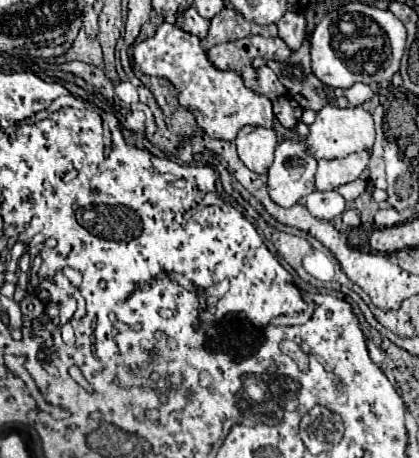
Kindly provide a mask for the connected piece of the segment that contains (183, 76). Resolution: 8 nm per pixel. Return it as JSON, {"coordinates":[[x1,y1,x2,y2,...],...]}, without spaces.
{"coordinates":[[164,21,154,37,134,47,134,57,136,57,134,65,140,65,142,73,152,77,164,77,176,87,180,105,186,107,196,117,196,123,212,139,234,141,236,133,244,125,272,127,274,121,272,101,248,89,236,71,216,69,208,61,206,51,200,47,200,39,182,31,180,27]]}

